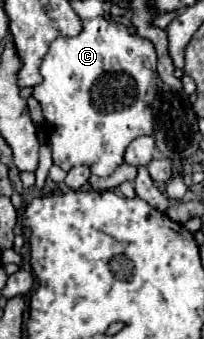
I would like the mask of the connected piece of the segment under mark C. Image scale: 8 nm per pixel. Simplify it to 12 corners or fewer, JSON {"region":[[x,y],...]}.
{"region":[[103,17],[33,87],[55,165],[109,177],[153,133],[151,41]]}

